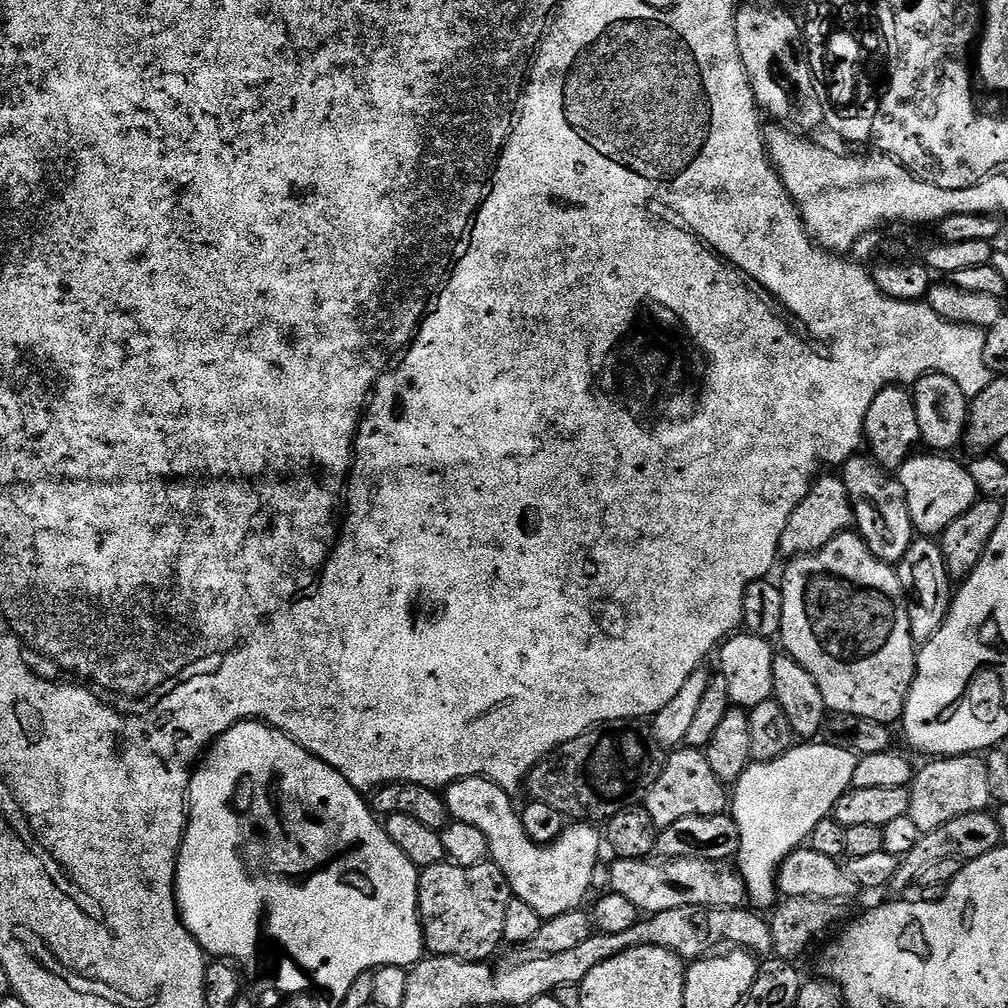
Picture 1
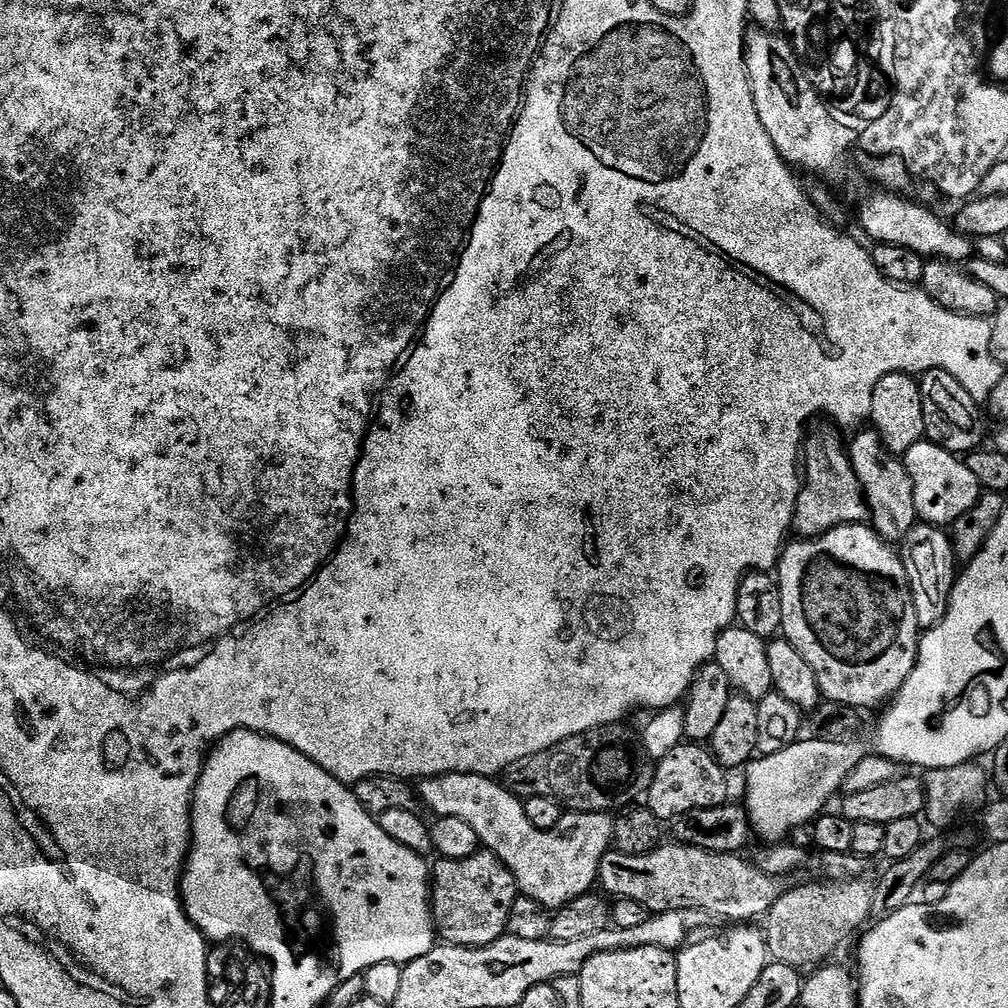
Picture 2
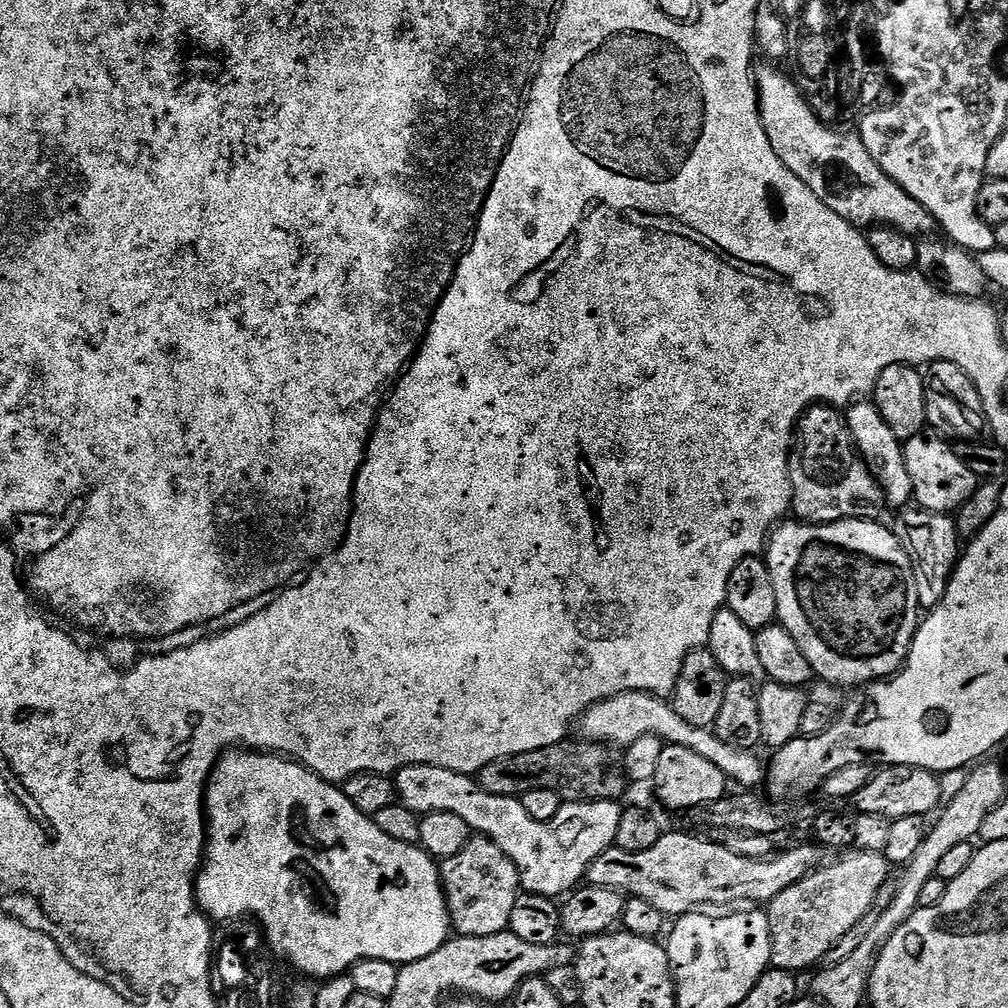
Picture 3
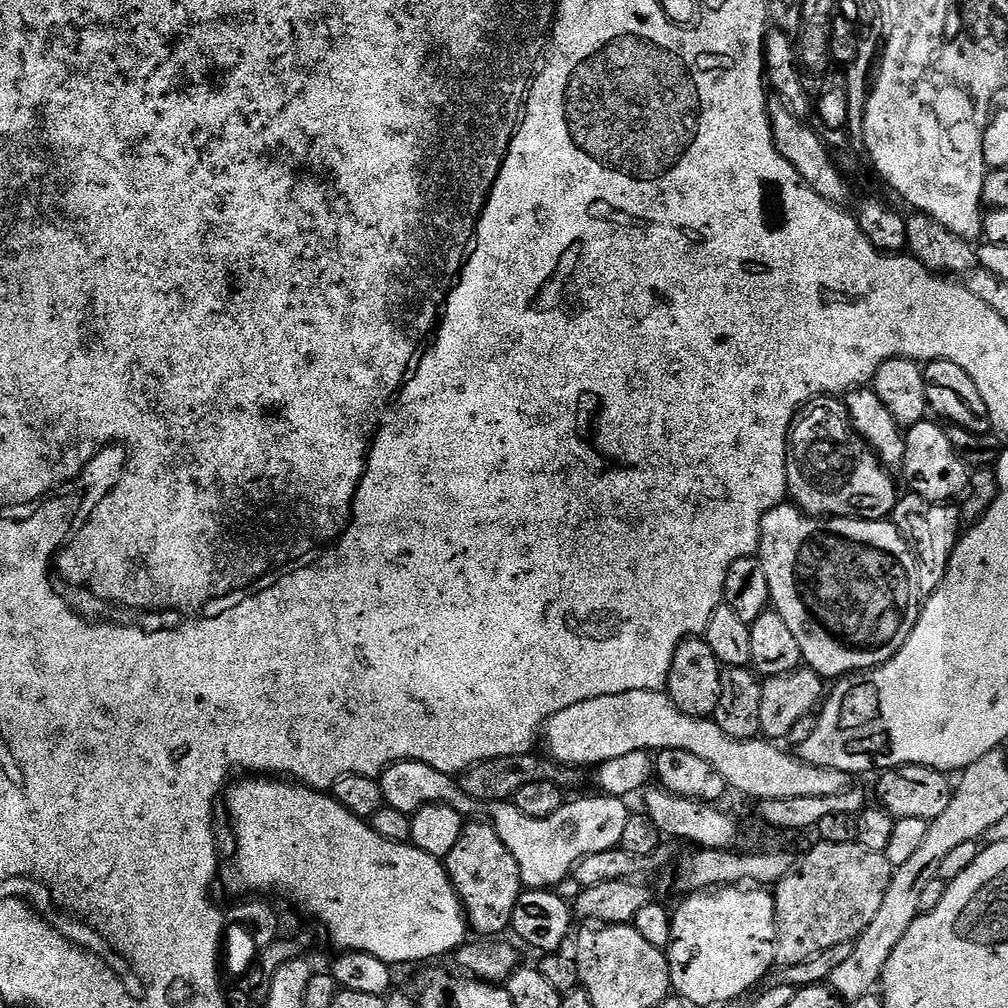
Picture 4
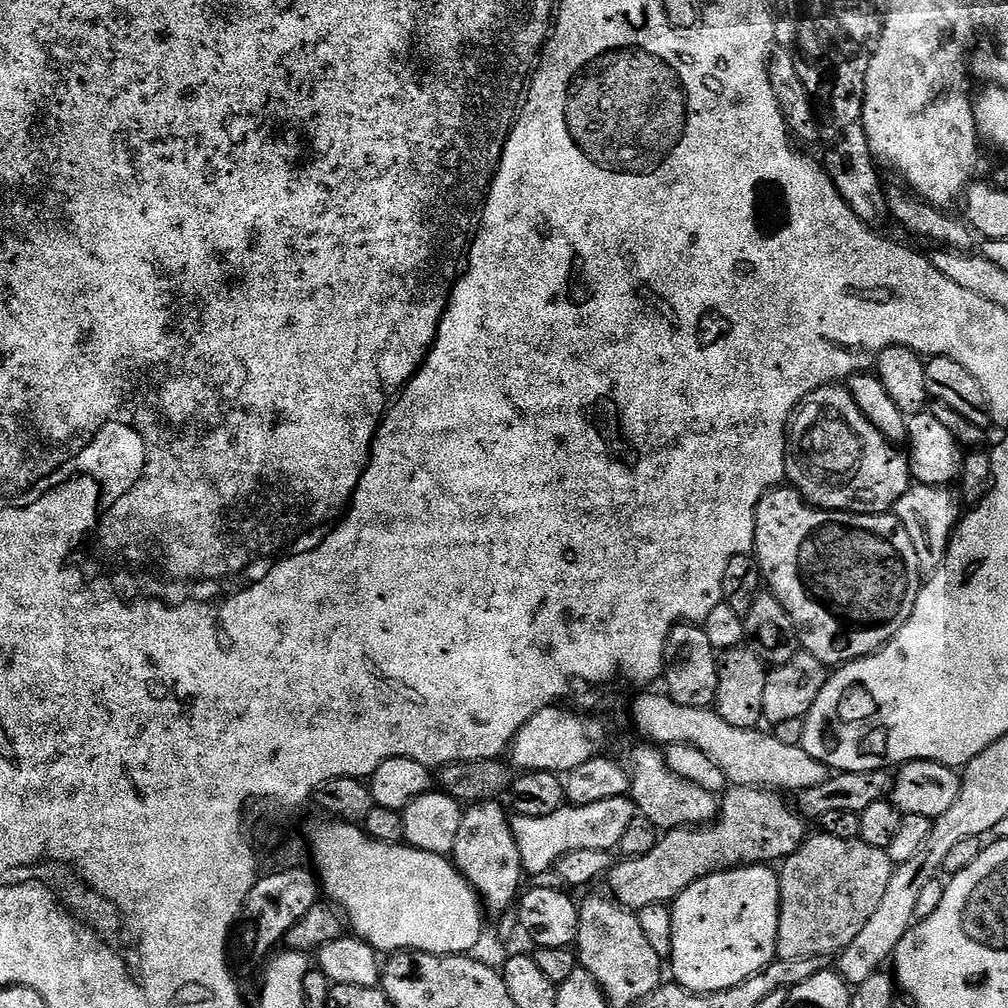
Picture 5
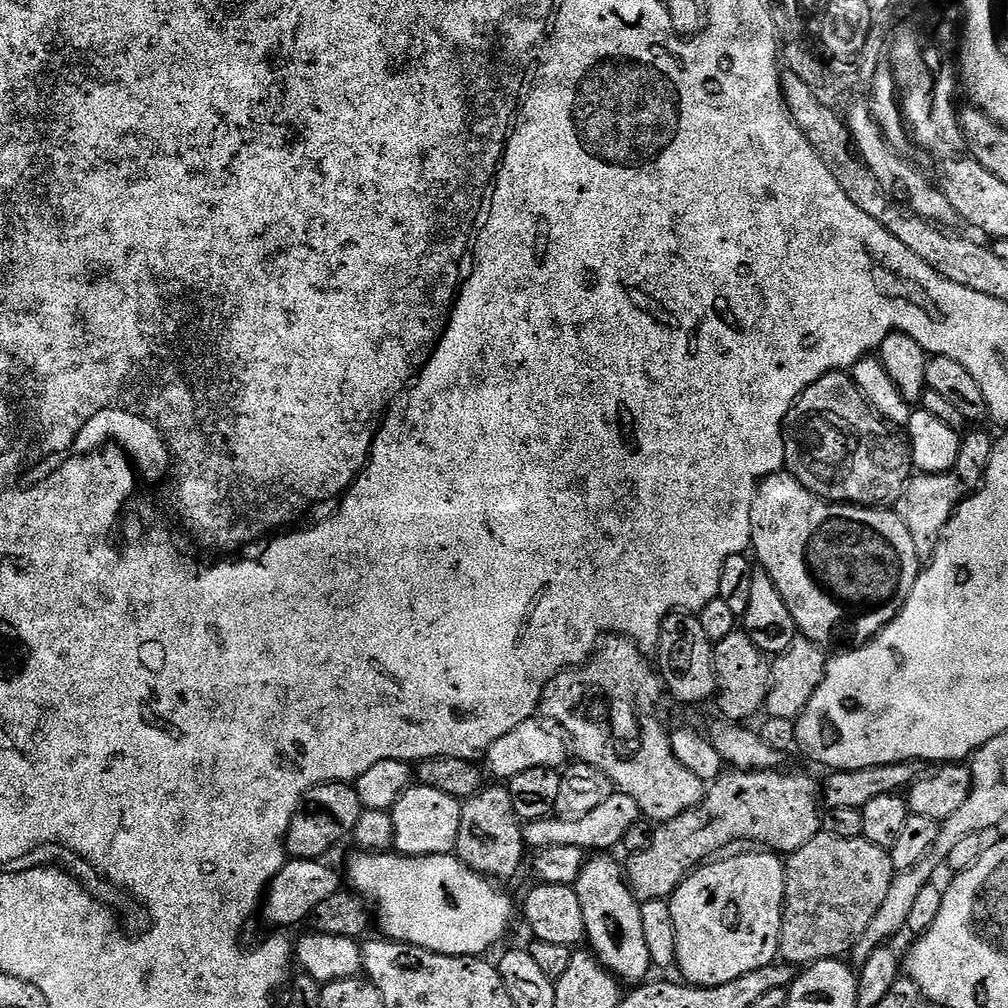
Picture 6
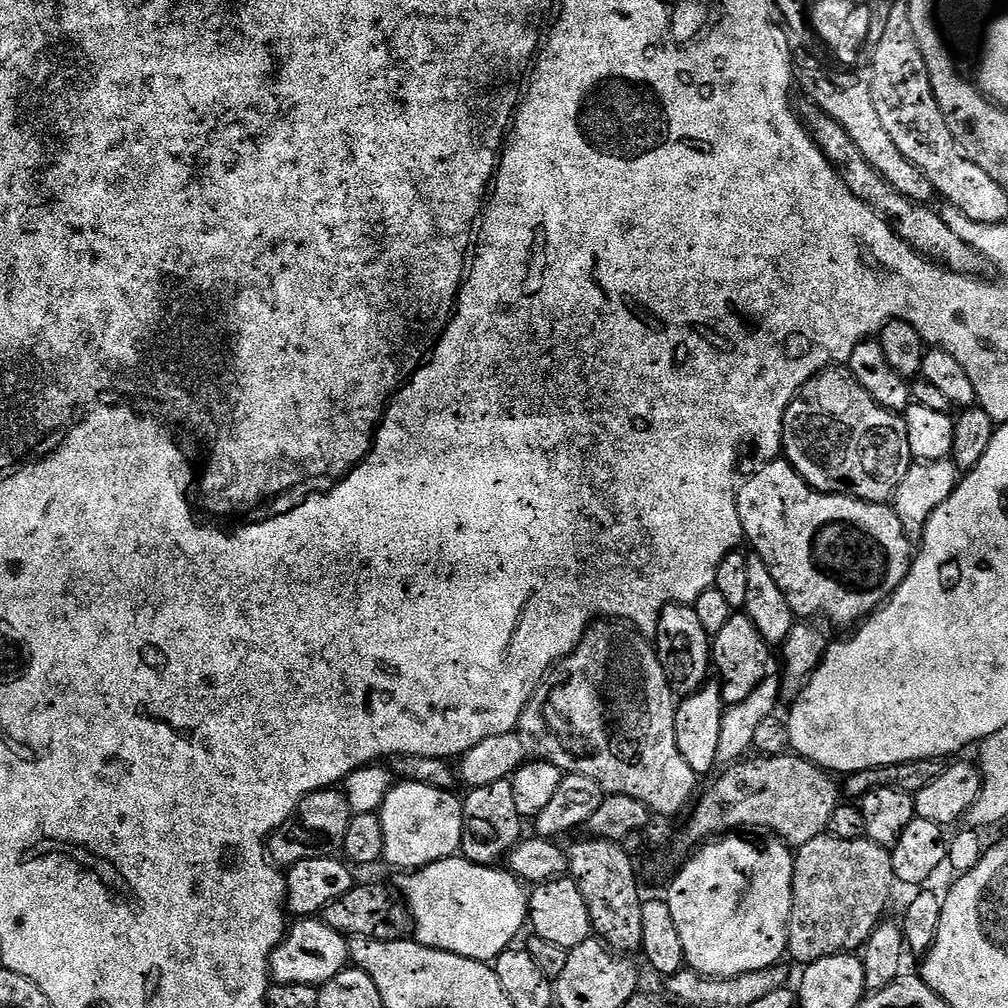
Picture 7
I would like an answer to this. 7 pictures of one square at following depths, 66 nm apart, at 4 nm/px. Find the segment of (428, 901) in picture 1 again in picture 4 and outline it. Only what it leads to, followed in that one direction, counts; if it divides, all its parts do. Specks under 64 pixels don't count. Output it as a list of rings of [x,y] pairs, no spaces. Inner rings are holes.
[[[487,819],[475,820],[465,823],[462,838],[458,838],[454,850],[443,857],[442,863],[464,907],[467,927],[488,936],[484,938],[496,938],[499,932],[507,933],[512,923],[514,906],[522,891],[520,871],[514,854],[506,850],[506,842],[502,842],[492,823]]]

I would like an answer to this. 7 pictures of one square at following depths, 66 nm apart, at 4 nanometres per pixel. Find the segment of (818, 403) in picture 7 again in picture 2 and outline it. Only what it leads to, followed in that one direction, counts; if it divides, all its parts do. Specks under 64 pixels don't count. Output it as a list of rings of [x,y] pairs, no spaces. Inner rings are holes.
[[[827,427],[821,432],[809,431],[802,445],[802,487],[798,494],[796,512],[792,516],[792,528],[800,531],[797,533],[804,538],[821,536],[843,524],[863,524],[869,519],[868,502],[864,499],[858,474],[854,474],[854,466],[848,457],[845,441],[840,441],[841,433],[835,427]]]

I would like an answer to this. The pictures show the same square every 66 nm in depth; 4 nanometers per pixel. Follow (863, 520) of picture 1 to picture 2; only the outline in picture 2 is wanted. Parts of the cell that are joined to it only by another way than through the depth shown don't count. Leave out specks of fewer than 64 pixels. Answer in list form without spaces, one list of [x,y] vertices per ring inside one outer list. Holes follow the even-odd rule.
[[[875,430],[867,431],[855,433],[857,436],[853,438],[852,444],[850,440],[847,445],[848,457],[852,460],[854,474],[858,474],[864,499],[868,502],[871,527],[875,528],[876,533],[883,540],[900,542],[918,524],[914,506],[914,486],[910,482],[910,474],[906,470],[903,459],[884,445]]]

